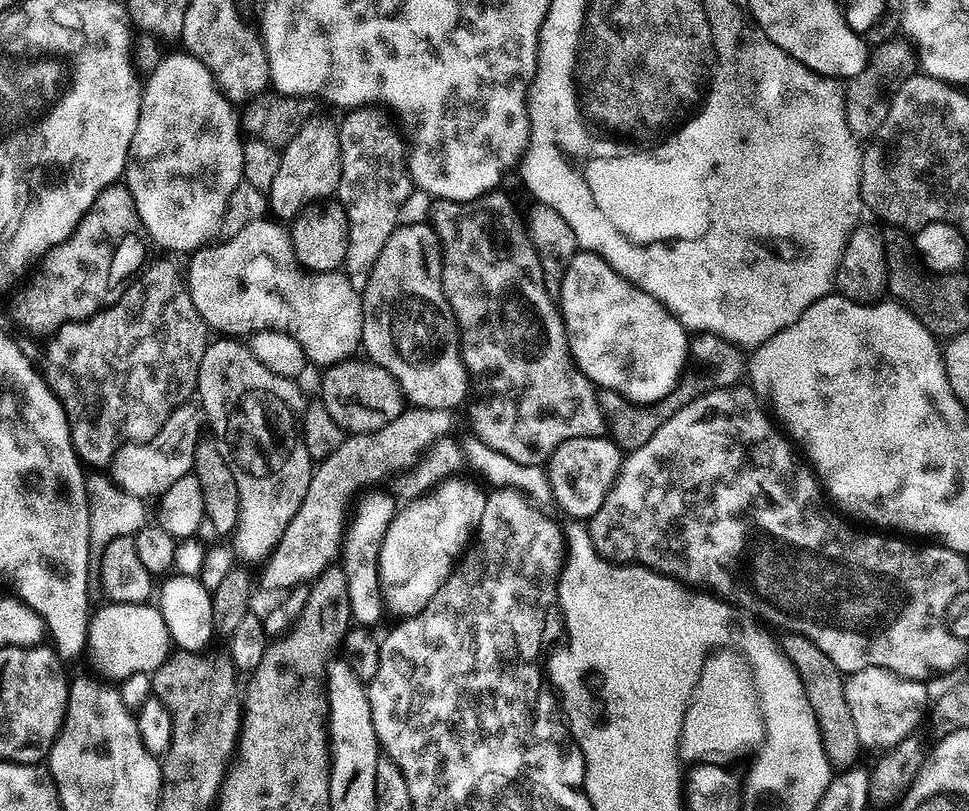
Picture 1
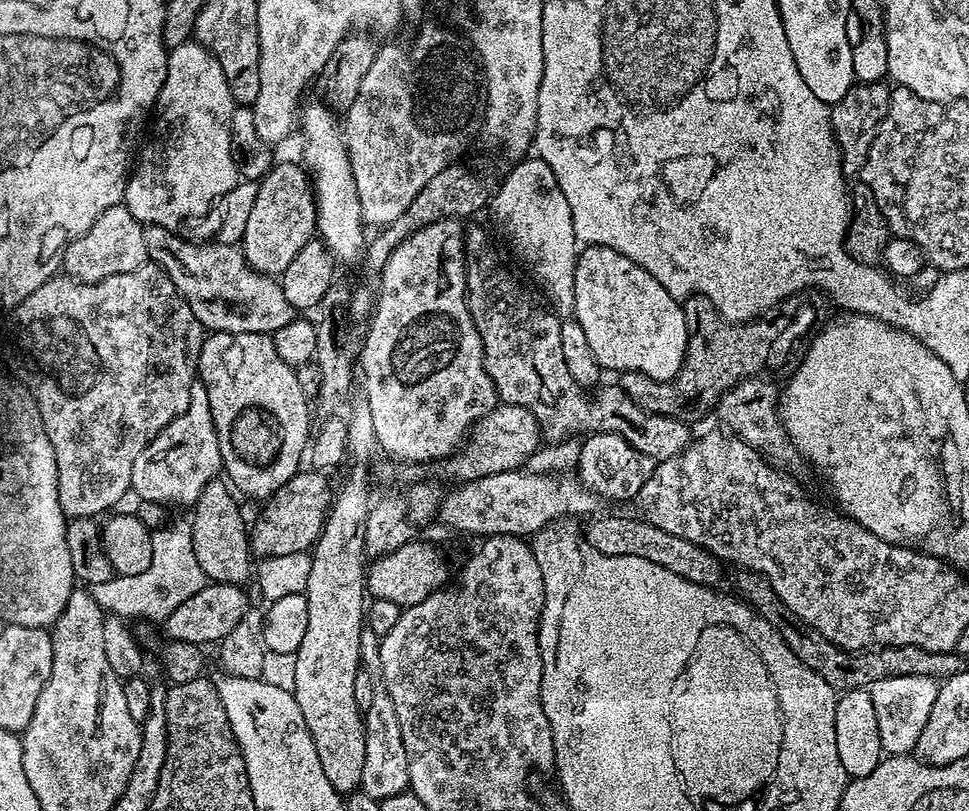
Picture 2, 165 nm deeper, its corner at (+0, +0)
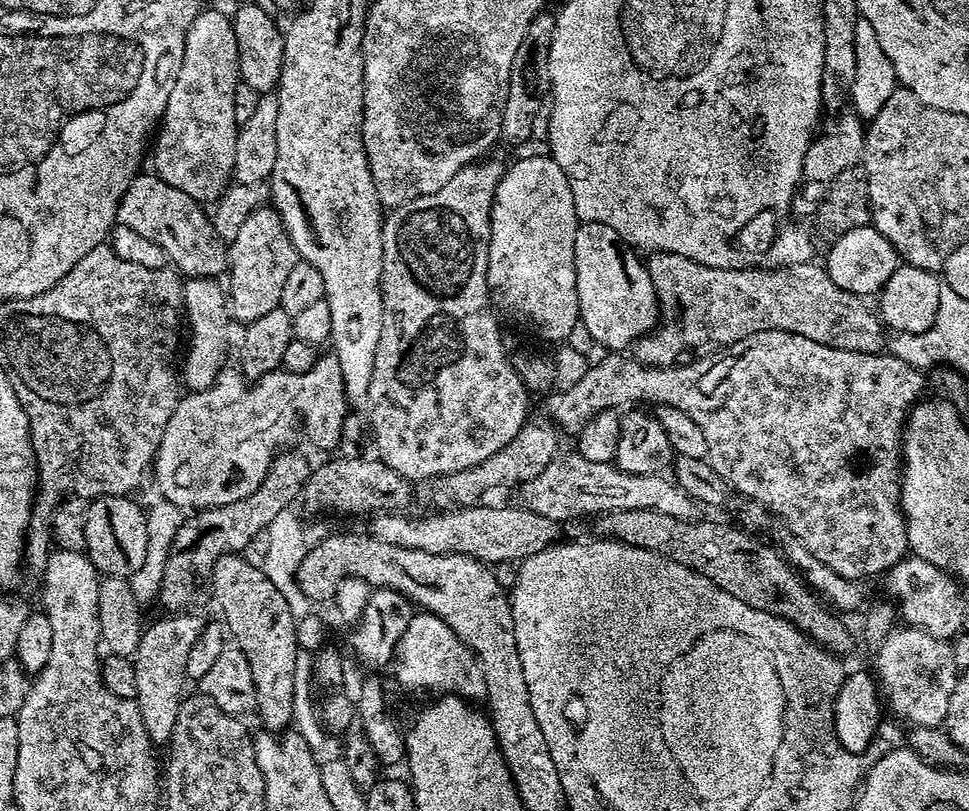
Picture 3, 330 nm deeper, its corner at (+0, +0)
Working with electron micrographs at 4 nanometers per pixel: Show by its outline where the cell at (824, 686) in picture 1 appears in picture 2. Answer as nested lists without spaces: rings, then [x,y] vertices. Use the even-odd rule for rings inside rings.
[[[639,515],[633,516],[600,516],[597,520],[589,519],[588,525],[582,528],[582,535],[586,543],[598,554],[607,556],[629,556],[630,558],[646,558],[646,562],[654,562],[654,566],[662,566],[670,570],[670,574],[688,582],[701,584],[704,587],[719,589],[724,580],[725,565],[714,554],[705,548],[700,548],[686,538],[678,538],[678,534],[666,534],[666,530],[658,530],[650,522],[646,522]]]

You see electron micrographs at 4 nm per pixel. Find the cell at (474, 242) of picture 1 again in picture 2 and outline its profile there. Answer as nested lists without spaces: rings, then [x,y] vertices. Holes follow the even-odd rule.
[[[469,227],[464,234],[464,290],[468,298],[470,318],[482,342],[486,374],[490,374],[490,382],[494,382],[497,397],[505,404],[531,408],[536,421],[540,424],[540,435],[545,441],[566,440],[580,434],[576,432],[618,434],[618,438],[630,442],[634,450],[646,454],[653,462],[672,458],[688,447],[689,425],[685,421],[642,410],[621,390],[619,383],[612,382],[608,385],[605,383],[589,394],[580,387],[578,382],[574,382],[570,370],[566,370],[566,358],[562,358],[561,317],[545,307],[543,303],[540,305],[520,285],[519,278],[500,261],[500,256],[496,253],[496,248],[484,228]]]

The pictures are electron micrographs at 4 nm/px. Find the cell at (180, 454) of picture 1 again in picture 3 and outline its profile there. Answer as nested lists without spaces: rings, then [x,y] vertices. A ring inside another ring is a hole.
[[[331,354],[317,355],[314,366],[306,374],[277,370],[249,382],[237,369],[225,366],[216,381],[201,392],[189,391],[176,401],[174,414],[166,422],[162,442],[156,451],[154,473],[159,495],[182,510],[217,508],[235,500],[245,500],[266,478],[268,467],[281,450],[287,449],[292,435],[301,428],[316,448],[335,449],[341,441],[343,422],[350,415],[342,369]]]

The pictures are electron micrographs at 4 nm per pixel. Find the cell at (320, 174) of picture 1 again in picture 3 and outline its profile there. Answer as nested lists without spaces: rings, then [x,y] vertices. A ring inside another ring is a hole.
[[[271,206],[254,210],[238,230],[238,238],[230,241],[226,292],[230,297],[230,316],[247,326],[264,314],[279,308],[286,277],[298,263],[296,247],[290,242],[290,234],[282,222],[280,213]]]

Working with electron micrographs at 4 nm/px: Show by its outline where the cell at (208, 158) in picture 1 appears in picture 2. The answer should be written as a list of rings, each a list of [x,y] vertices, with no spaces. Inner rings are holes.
[[[189,42],[171,49],[168,54],[168,69],[166,70],[166,82],[160,91],[158,101],[158,111],[156,116],[156,137],[152,140],[152,145],[144,152],[144,157],[139,157],[138,163],[131,169],[128,178],[128,189],[124,192],[123,203],[128,205],[130,214],[134,214],[134,218],[138,218],[141,224],[147,226],[149,224],[157,224],[163,228],[175,229],[176,224],[180,224],[183,220],[188,220],[191,216],[204,216],[212,208],[212,203],[223,201],[224,195],[230,190],[234,190],[234,186],[238,182],[238,156],[232,146],[232,110],[234,101],[230,94],[230,86],[226,82],[226,74],[222,74],[222,66],[218,66],[218,58],[212,52],[209,52],[203,45]]]

